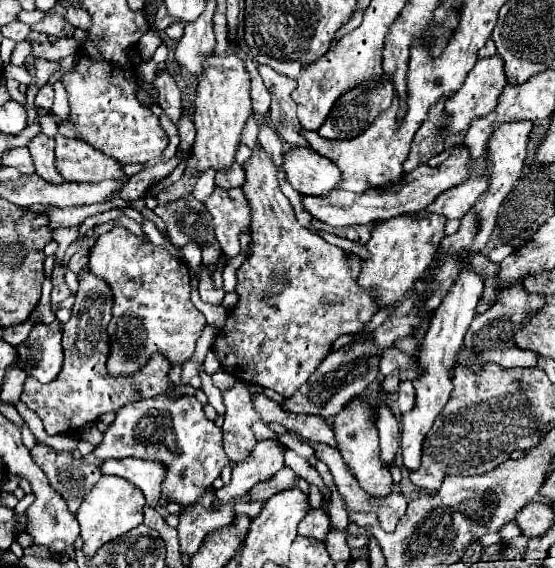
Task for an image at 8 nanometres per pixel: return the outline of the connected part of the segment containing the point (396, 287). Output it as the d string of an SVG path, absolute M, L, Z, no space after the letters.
M408 213L408 215L398 215L386 221L376 221L372 229L372 237L366 243L370 257L364 259L362 271L360 271L360 285L368 287L374 291L374 297L380 307L388 307L414 285L414 281L424 273L428 267L428 261L432 261L432 253L440 247L440 241L444 239L444 225L446 217L438 213Z

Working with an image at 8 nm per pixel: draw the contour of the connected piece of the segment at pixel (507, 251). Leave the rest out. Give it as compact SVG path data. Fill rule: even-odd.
M501 244L491 250L488 254L488 257L490 257L491 261L494 261L494 263L500 263L504 258L509 256L515 248L511 246L510 244Z

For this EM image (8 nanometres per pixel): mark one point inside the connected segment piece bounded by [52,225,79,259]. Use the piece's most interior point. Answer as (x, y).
(64, 237)

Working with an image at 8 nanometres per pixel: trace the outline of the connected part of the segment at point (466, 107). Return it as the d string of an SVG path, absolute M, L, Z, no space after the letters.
M494 55L494 57L482 57L482 59L478 59L476 65L474 65L474 69L468 73L462 89L454 97L446 99L446 103L444 103L442 139L454 137L458 133L464 133L474 119L484 117L488 113L496 111L500 93L504 91L506 85L508 85L508 79L506 79L506 73L504 73L504 61L502 61L502 57Z

